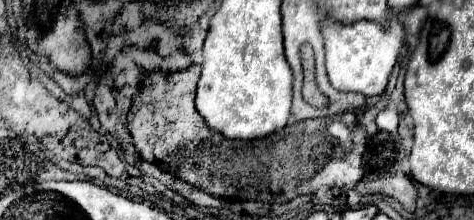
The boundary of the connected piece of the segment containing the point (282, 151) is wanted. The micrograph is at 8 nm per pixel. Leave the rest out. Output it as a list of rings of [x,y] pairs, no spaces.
[[[191,64],[187,70],[179,72],[149,72],[143,74],[143,86],[139,86],[137,94],[133,96],[131,110],[127,114],[127,128],[133,136],[133,146],[145,162],[157,164],[163,172],[169,172],[175,178],[189,182],[191,186],[205,190],[219,198],[229,200],[261,200],[261,202],[289,202],[301,194],[313,194],[319,188],[351,188],[363,178],[363,152],[367,146],[366,131],[356,123],[356,115],[347,112],[337,118],[353,131],[353,150],[347,154],[337,148],[338,142],[325,132],[325,118],[323,120],[303,120],[289,124],[275,134],[257,140],[229,140],[219,132],[211,132],[205,124],[201,114],[193,106],[193,90],[197,88],[199,80],[199,64]]]

